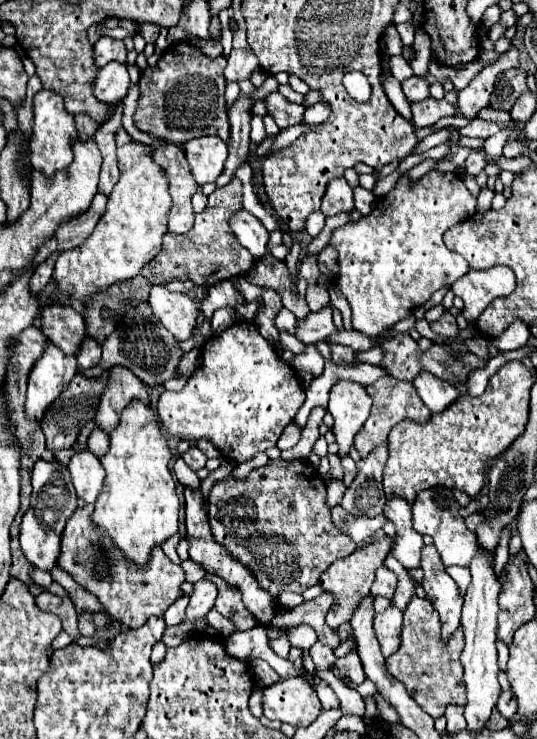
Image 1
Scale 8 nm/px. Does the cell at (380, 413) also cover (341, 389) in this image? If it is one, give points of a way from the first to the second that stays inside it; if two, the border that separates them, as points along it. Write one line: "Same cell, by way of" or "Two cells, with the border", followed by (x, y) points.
Two cells, with the border (354, 446), (355, 436), (367, 421), (372, 408), (372, 399), (367, 394), (365, 387)

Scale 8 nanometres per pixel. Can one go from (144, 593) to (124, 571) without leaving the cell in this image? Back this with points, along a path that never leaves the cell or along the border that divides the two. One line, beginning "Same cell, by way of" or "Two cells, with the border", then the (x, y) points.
Same cell, by way of (126, 586)

